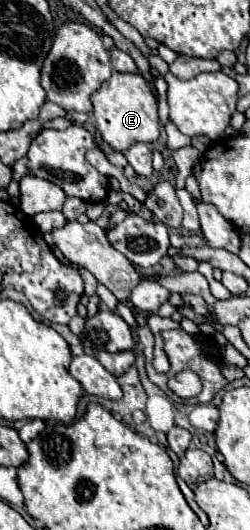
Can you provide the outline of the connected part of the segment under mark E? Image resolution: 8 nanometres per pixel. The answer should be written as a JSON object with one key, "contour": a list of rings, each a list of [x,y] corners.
{"contour":[[[112,73],[112,77],[102,83],[102,87],[92,93],[92,123],[96,131],[102,135],[102,141],[108,143],[114,151],[126,151],[134,143],[152,143],[160,135],[160,121],[158,121],[158,105],[156,99],[146,87],[146,79],[142,75],[126,75],[126,73]]]}

